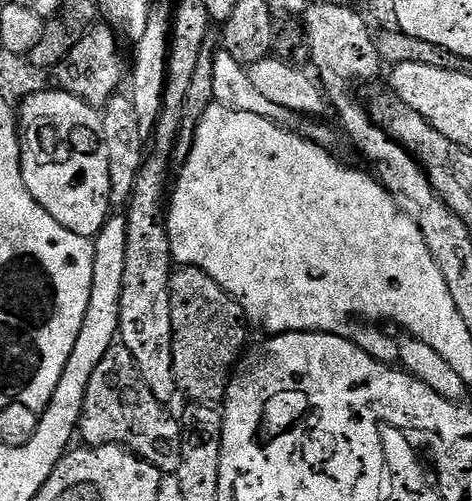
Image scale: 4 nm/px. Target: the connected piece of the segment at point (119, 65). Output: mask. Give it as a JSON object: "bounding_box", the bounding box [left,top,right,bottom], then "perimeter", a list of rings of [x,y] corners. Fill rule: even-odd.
{"bounding_box":[51,24,127,108],"perimeter":[[[93,24],[82,36],[61,63],[54,66],[51,75],[56,89],[67,92],[79,100],[83,100],[94,108],[103,108],[109,99],[118,93],[117,86],[127,78],[127,54],[121,51],[122,39],[116,30],[108,24]]]}

